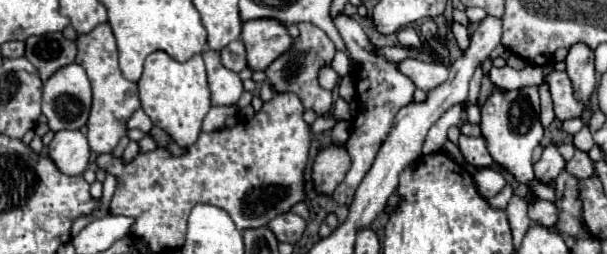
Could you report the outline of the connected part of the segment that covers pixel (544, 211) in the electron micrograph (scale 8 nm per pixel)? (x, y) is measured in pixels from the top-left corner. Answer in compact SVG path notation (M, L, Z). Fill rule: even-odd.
M537 201L535 205L529 207L529 217L541 225L545 225L547 229L555 229L557 227L557 207L553 203L545 203L545 201Z

